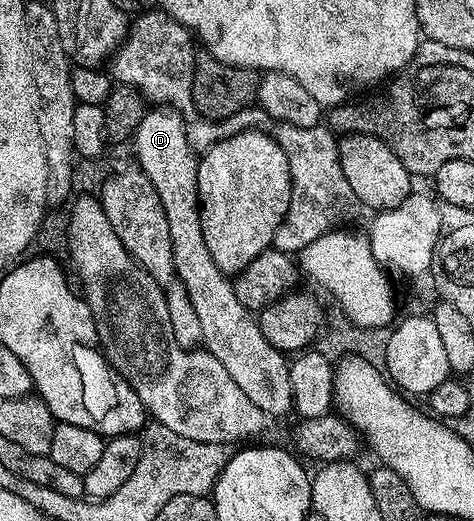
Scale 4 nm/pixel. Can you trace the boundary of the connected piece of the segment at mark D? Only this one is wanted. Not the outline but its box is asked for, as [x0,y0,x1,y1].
[130,107,292,419]

